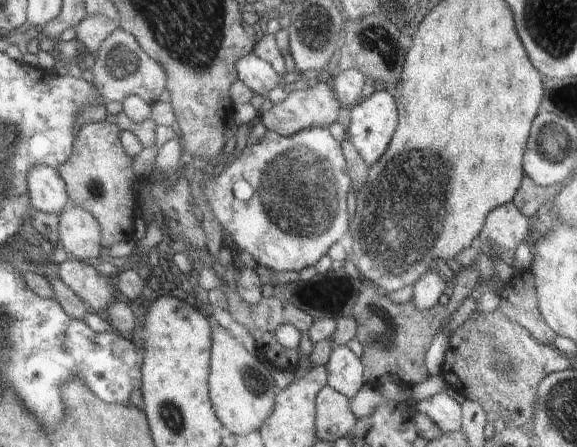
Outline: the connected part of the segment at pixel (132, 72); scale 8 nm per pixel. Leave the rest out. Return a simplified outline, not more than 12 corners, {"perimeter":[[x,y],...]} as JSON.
{"perimeter":[[118,28],[96,59],[94,86],[106,101],[137,95],[155,105],[166,70],[138,38]]}

